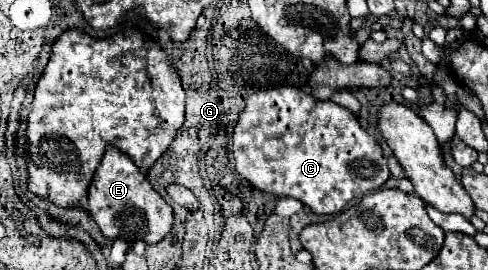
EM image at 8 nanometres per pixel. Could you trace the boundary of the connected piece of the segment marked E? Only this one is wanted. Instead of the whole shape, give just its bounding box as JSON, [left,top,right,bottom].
[88,146,172,244]

